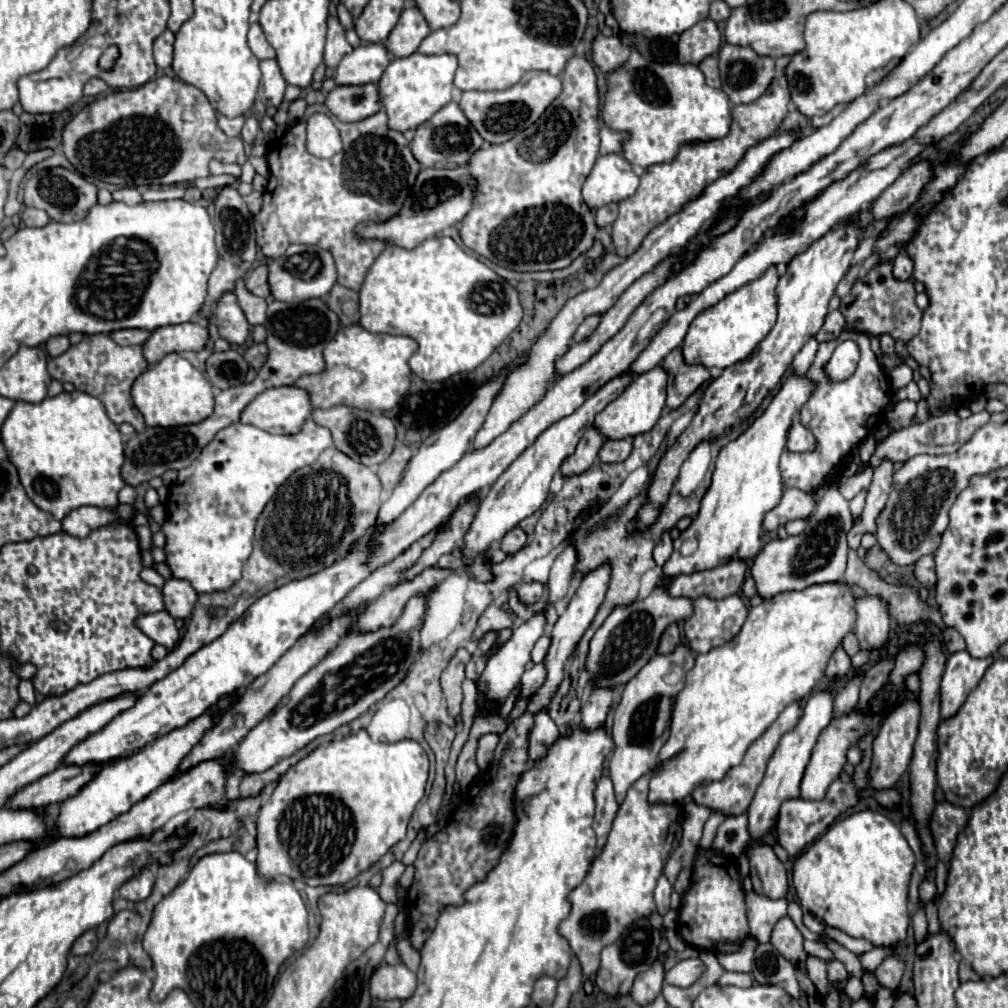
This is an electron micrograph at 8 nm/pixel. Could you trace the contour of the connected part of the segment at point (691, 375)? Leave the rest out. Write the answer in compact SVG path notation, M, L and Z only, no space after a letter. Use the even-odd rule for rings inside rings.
M680 348L670 352L664 358L662 368L668 372L668 398L666 408L676 410L684 400L694 394L706 380L710 380L710 372L704 366L688 366L682 358ZM678 384L678 388L676 388Z

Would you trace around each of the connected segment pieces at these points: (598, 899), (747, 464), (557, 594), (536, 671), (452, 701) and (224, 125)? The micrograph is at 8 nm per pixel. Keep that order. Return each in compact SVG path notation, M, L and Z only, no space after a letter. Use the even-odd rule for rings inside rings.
M654 770L640 776L640 780L630 786L626 800L614 818L608 844L592 862L584 882L570 894L572 912L560 924L560 934L570 942L570 948L578 956L586 976L598 970L604 946L616 942L634 920L648 918L656 910L654 888L664 868L662 856L666 862L674 846L676 820L670 816L678 816L678 806L648 800L648 784L652 776Z
M792 374L776 392L764 414L758 416L744 434L720 450L712 484L700 502L698 518L694 518L692 524L680 534L680 538L674 540L674 552L662 566L662 574L666 578L716 568L716 564L728 562L732 556L740 556L740 560L752 560L760 552L762 518L780 502L780 496L784 492L778 460L786 450L790 424L796 420L802 404L810 398L812 392L812 380ZM690 538L698 540L698 548L694 554L682 556L680 546Z
M568 544L554 560L552 570L550 570L550 578L546 584L546 592L550 602L556 602L560 598L564 598L570 590L572 584L572 574L574 574L574 564L576 564L576 550L572 544Z
M534 664L530 670L524 672L522 680L520 680L520 694L518 700L526 700L528 696L532 696L546 680L546 668L544 664Z
M458 650L454 658L448 662L440 676L440 686L448 704L448 714L458 716L460 704L462 704L462 680L464 680L464 668L470 660L470 654L466 650Z
M218 116L218 126L226 136L240 136L240 130L244 126L244 116L228 118L228 116Z

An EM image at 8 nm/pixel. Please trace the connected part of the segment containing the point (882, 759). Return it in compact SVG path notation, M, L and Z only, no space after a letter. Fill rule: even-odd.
M904 700L904 702L896 704L882 720L880 730L874 736L872 764L868 770L868 784L874 790L892 788L902 778L902 774L908 770L910 758L912 758L912 748L914 748L914 742L918 736L918 720L920 720L920 706L914 700Z

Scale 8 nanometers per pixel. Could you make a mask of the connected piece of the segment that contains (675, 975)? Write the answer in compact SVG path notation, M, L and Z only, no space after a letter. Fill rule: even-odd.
M700 958L680 960L672 970L666 972L666 982L680 986L680 988L686 988L686 986L692 986L702 976L704 970L706 970L706 966Z

